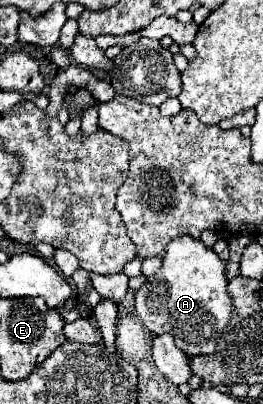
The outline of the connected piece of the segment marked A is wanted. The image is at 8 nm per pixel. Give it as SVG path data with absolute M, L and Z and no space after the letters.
M188 234L174 238L166 246L166 252L162 256L162 268L136 290L136 296L134 296L136 314L140 316L140 320L146 324L146 328L152 334L172 334L176 346L188 356L214 354L218 338L222 338L222 332L234 312L232 300L226 292L228 280L224 276L224 266L226 264L218 258L218 254L212 248L206 248L202 240L194 240Z

